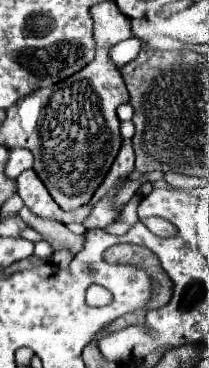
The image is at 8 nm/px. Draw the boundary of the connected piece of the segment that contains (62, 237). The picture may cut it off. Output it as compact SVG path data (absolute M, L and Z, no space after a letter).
M26 207L20 209L18 213L32 229L36 229L38 233L44 235L44 239L54 247L54 249L70 249L72 253L78 253L82 249L82 235L74 235L68 231L66 225L58 223L58 221L50 221L50 219L40 219L40 217L34 217Z

